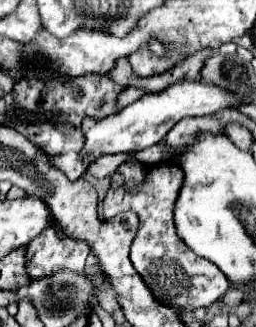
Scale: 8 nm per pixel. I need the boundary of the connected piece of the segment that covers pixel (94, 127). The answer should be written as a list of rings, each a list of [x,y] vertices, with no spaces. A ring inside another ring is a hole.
[[[184,81],[184,83],[176,83],[174,87],[168,87],[168,91],[162,91],[162,93],[166,93],[166,103],[156,99],[158,95],[144,95],[142,99],[134,101],[132,105],[128,105],[122,111],[108,115],[104,119],[85,117],[82,121],[82,131],[86,136],[84,147],[80,151],[68,151],[68,153],[54,155],[54,157],[48,155],[48,161],[52,163],[52,167],[60,169],[68,179],[80,179],[82,173],[88,169],[88,165],[94,163],[102,155],[114,155],[114,153],[122,153],[122,151],[140,151],[150,145],[156,145],[184,117],[214,113],[226,105],[240,105],[240,99],[234,93],[222,91],[222,87],[214,87],[214,85],[206,85],[206,83]],[[196,91],[200,97],[204,95],[204,99],[188,101],[188,99],[196,97]]]

